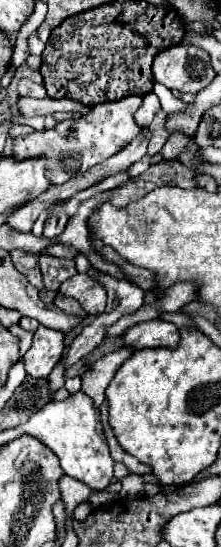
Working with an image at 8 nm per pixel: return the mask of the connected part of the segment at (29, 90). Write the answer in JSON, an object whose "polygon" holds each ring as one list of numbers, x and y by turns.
{"polygon":[[21,79,17,89,19,89,19,95,25,95,25,97,37,97,37,99,43,99,43,97,47,95,47,93,45,93,45,87,33,83,31,79]]}

